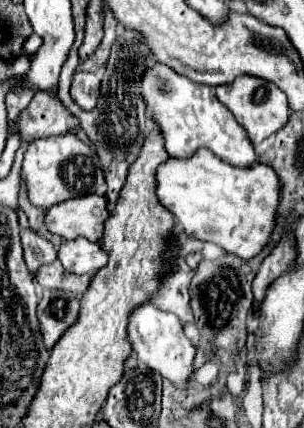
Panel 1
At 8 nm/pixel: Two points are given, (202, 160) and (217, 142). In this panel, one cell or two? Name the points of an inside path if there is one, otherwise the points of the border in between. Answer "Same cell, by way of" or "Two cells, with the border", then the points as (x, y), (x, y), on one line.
Two cells, with the border (170, 157), (193, 157), (199, 149), (205, 148), (212, 151), (220, 160), (238, 168), (251, 168), (260, 160)

